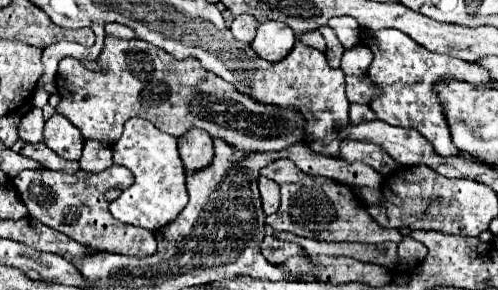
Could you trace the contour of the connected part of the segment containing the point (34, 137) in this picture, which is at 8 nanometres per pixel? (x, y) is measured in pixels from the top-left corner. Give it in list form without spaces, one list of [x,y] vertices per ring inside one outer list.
[[[32,107],[20,121],[18,135],[26,143],[40,143],[42,141],[42,129],[44,129],[44,117],[42,109]]]

